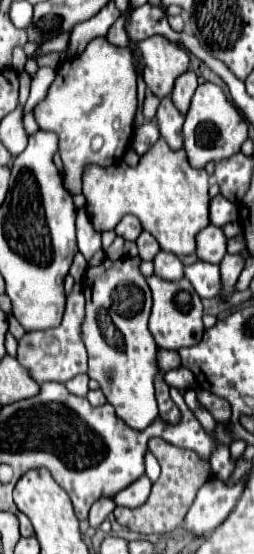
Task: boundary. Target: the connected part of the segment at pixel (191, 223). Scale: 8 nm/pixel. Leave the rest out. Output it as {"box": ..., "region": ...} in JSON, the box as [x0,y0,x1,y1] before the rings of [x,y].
{"box":[84,137,208,257],"region":[[[160,137],[138,161],[136,167],[122,163],[116,163],[112,167],[98,167],[90,165],[84,171],[84,197],[86,197],[86,213],[94,225],[96,231],[110,231],[116,227],[116,223],[126,215],[132,213],[140,219],[142,229],[152,233],[154,239],[160,243],[160,249],[174,253],[178,257],[192,255],[196,249],[196,233],[208,225],[208,173],[206,169],[196,169],[188,163],[186,151],[172,151],[164,139]]]}

